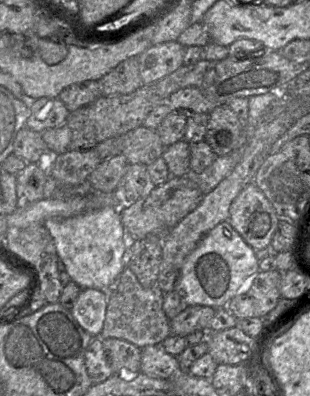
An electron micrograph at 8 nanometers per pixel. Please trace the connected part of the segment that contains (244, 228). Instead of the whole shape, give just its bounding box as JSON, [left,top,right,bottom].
[228,184,279,251]

